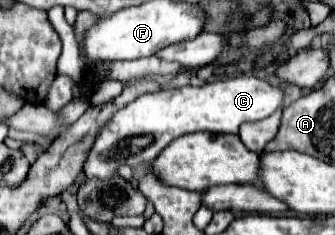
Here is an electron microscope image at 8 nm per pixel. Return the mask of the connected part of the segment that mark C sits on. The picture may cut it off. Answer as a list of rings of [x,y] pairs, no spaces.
[[[235,76],[235,78],[207,82],[203,86],[183,86],[177,90],[159,90],[159,92],[143,94],[137,100],[133,100],[131,104],[127,104],[125,108],[121,108],[113,116],[113,120],[99,132],[99,136],[89,152],[89,158],[83,164],[83,172],[87,178],[109,178],[109,176],[117,174],[119,164],[137,166],[137,164],[145,164],[147,160],[155,160],[169,142],[173,142],[175,138],[183,136],[183,134],[193,134],[193,132],[201,132],[201,130],[239,134],[241,124],[257,122],[257,120],[271,116],[273,112],[283,108],[283,100],[285,100],[285,92],[281,86],[273,86],[267,80],[261,80],[257,76]]]

